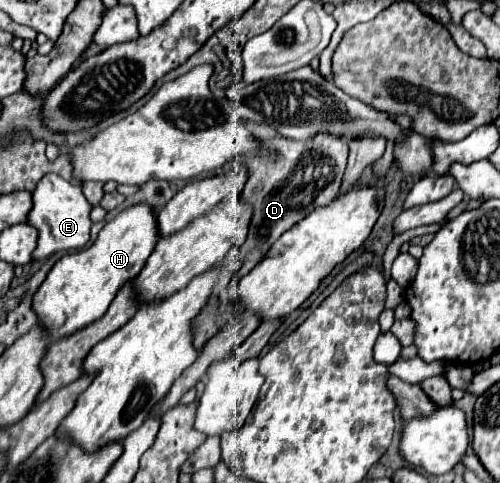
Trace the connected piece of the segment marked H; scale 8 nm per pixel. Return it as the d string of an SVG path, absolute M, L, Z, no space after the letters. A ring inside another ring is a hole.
M144 202L122 210L114 220L106 222L96 242L86 250L62 256L34 296L38 320L50 332L52 340L68 336L98 320L108 310L114 294L140 274L158 238L156 212Z

